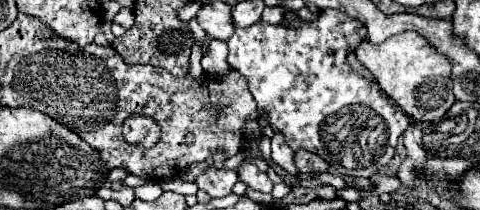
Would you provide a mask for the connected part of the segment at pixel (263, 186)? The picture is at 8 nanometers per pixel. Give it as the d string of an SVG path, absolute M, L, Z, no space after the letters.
M242 163L238 167L238 179L242 183L246 183L250 189L256 189L256 191L262 191L262 193L272 191L272 181L254 163Z

